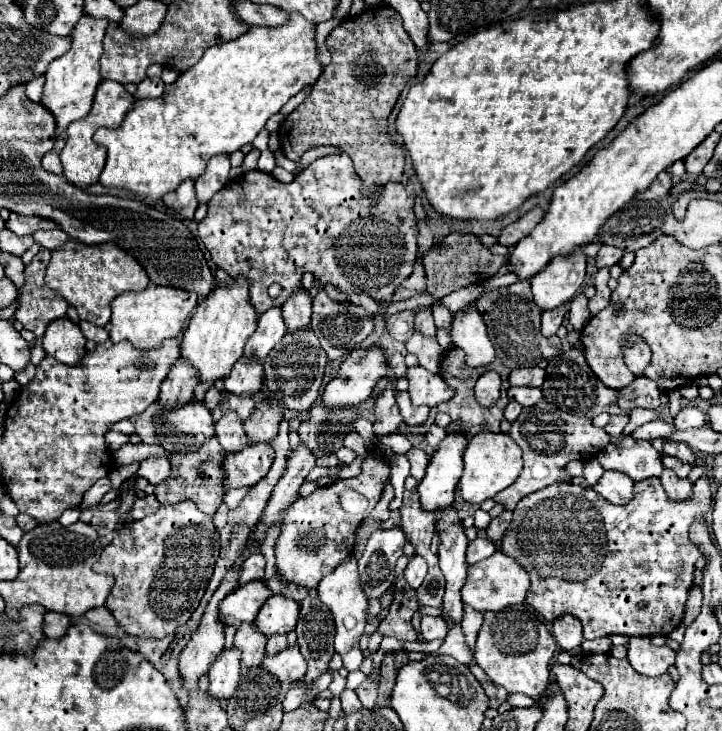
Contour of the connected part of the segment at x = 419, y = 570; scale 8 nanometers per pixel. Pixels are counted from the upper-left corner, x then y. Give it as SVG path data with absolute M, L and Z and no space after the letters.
M413 555L411 561L409 561L409 565L407 565L407 569L405 569L405 579L407 579L407 583L409 583L413 589L417 589L417 587L423 583L425 575L427 575L427 563L425 563L425 559Z

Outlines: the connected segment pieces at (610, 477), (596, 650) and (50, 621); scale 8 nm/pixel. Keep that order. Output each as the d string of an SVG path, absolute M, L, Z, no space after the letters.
M605 471L603 477L593 485L593 491L597 491L603 499L611 503L623 505L629 503L629 499L633 497L633 479L617 471Z
M603 637L592 641L584 640L581 648L585 654L607 654L610 652L611 641L609 637Z
M45 613L45 637L61 639L63 635L67 635L69 627L71 627L71 621L69 621L67 615Z

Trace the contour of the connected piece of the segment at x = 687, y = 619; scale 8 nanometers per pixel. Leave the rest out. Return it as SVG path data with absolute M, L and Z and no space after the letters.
M693 585L691 593L689 593L689 599L687 599L685 617L683 617L683 625L685 625L685 627L699 615L701 605L703 605L703 593L701 593L701 587L699 587L699 585Z

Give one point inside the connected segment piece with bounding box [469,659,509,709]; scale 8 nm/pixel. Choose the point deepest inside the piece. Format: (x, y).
(496, 695)

